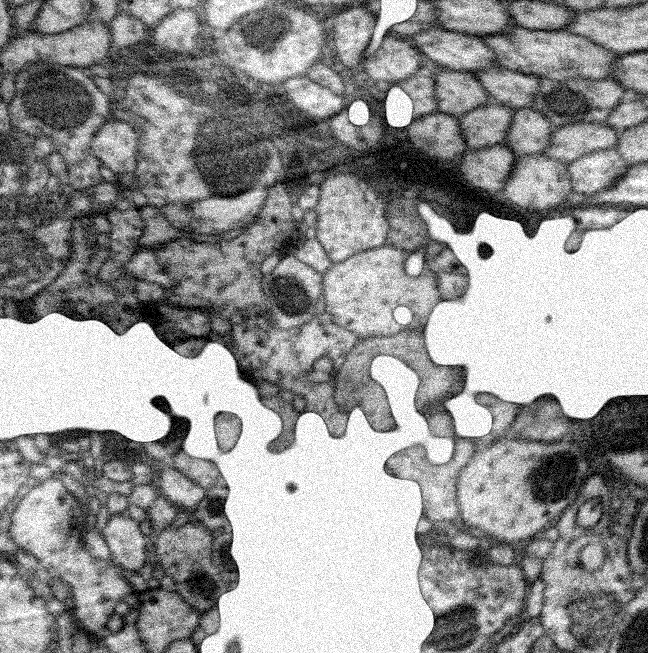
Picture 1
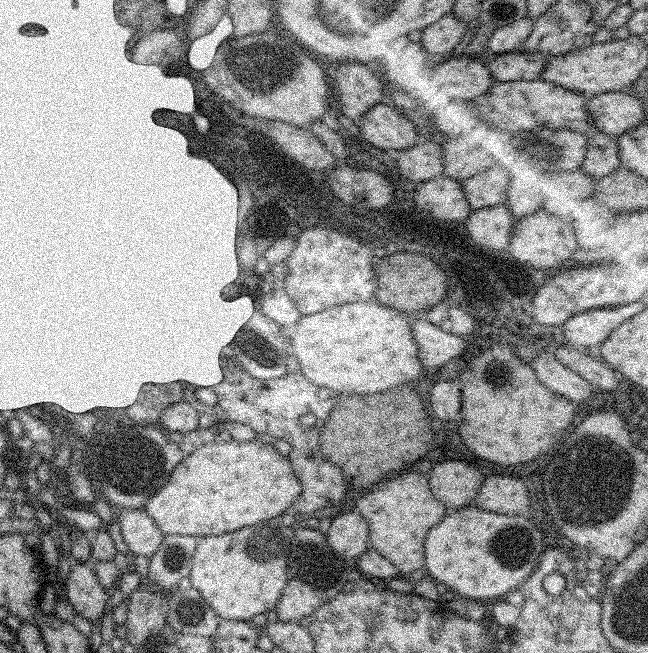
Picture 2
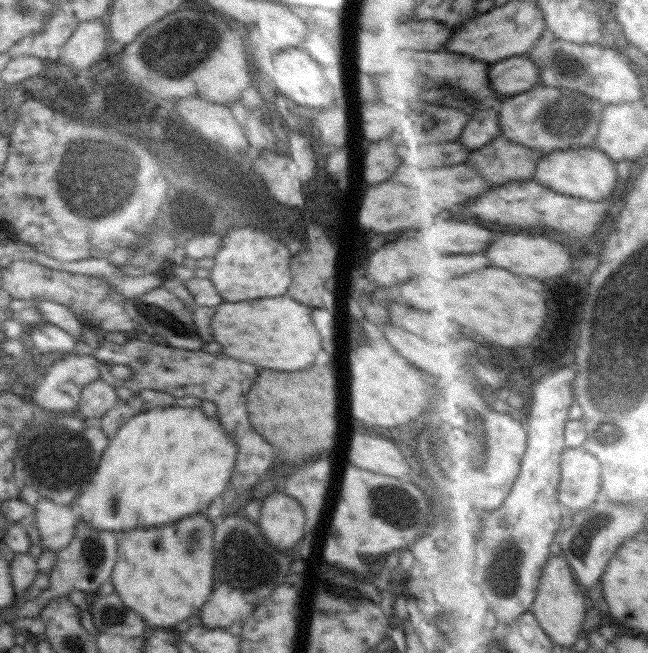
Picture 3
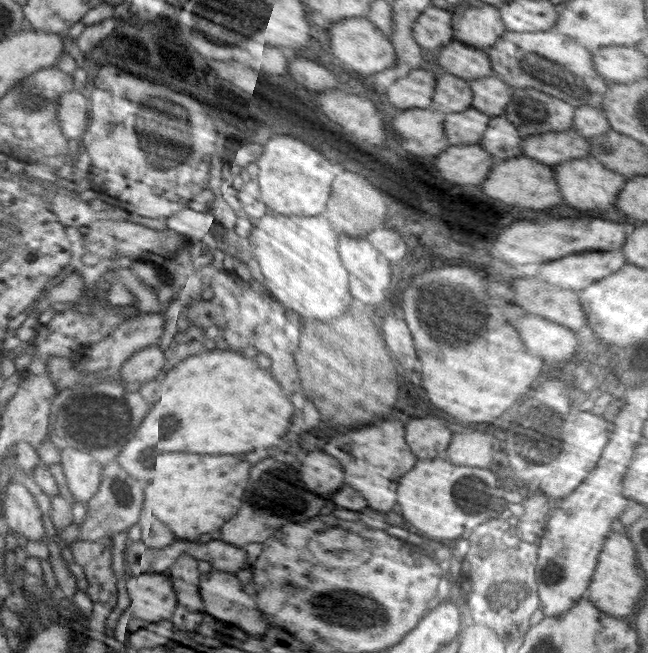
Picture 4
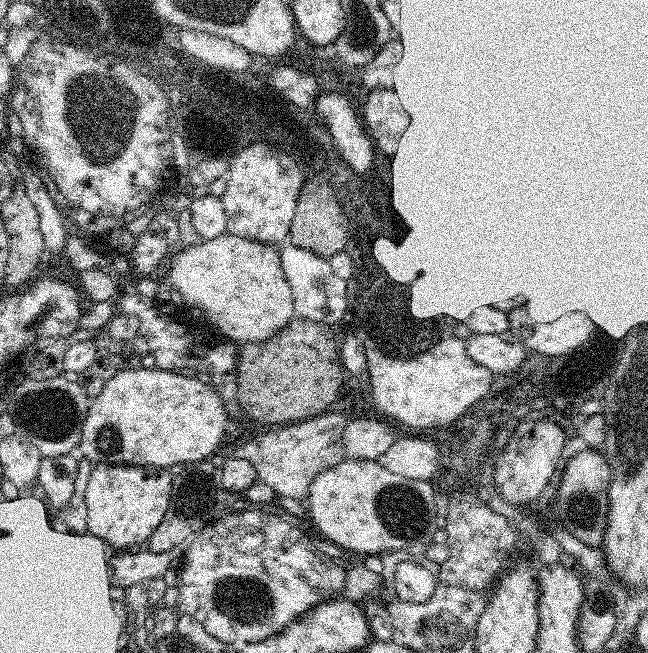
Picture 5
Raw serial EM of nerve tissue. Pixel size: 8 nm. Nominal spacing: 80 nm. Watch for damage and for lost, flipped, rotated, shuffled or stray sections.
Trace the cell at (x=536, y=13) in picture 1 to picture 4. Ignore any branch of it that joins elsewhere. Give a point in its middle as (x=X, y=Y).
(x=518, y=15)

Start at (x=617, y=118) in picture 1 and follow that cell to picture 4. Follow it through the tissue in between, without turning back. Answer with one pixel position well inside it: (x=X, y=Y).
(x=591, y=121)

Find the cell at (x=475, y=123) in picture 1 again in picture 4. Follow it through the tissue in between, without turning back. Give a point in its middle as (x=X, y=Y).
(x=466, y=128)

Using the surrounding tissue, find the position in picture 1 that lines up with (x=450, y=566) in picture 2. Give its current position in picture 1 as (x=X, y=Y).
(x=485, y=507)

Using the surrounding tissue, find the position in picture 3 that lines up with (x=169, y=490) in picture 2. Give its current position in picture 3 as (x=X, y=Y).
(x=92, y=478)

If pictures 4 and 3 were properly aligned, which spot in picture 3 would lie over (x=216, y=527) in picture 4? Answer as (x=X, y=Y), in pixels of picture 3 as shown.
(x=191, y=611)

